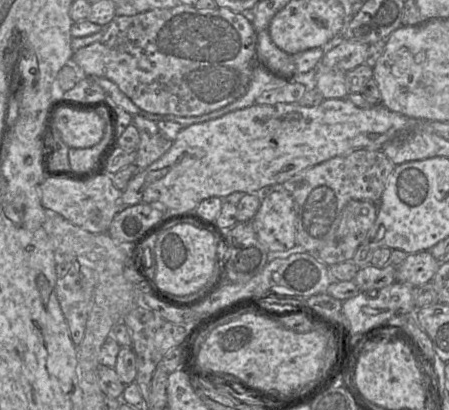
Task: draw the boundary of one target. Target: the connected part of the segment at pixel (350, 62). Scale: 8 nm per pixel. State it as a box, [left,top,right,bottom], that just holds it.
[320,40,369,72]

